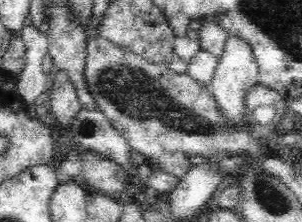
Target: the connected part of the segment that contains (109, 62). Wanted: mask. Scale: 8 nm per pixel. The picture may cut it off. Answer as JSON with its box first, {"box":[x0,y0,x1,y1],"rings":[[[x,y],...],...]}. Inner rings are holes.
{"box":[82,35,265,182],"rings":[[[99,35],[89,37],[82,82],[85,83],[85,90],[91,95],[95,107],[107,117],[113,129],[125,140],[130,151],[143,154],[146,163],[155,167],[155,171],[171,174],[178,178],[179,182],[195,168],[191,163],[191,158],[195,156],[211,161],[244,153],[250,156],[248,161],[265,156],[265,147],[258,147],[254,143],[248,125],[237,125],[236,122],[229,121],[224,109],[217,104],[209,85],[203,84],[188,72],[173,73],[169,67],[155,64],[147,56],[133,52],[128,45],[118,44]]]}

